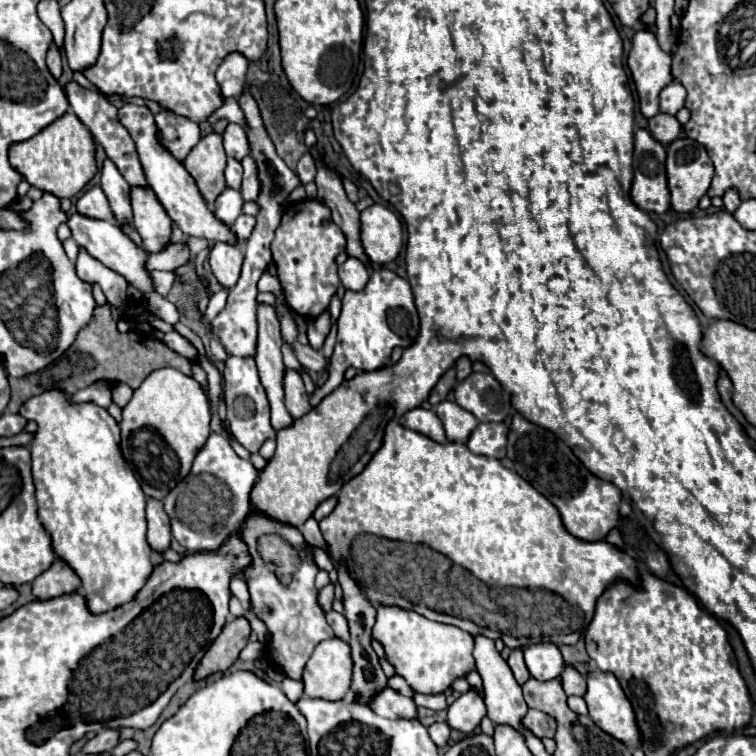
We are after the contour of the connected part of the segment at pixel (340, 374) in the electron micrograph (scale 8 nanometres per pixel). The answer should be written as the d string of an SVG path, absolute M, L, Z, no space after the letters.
M376 269L370 275L368 285L362 291L346 291L342 297L342 313L336 321L338 327L338 337L336 337L336 347L334 347L334 355L330 359L330 377L328 381L314 391L314 395L310 397L312 407L316 407L328 393L332 393L342 381L344 381L344 371L348 367L356 367L358 371L374 371L380 367L386 367L390 363L390 353L396 345L406 347L408 343L414 341L414 337L418 335L418 313L414 307L414 297L410 291L410 283L402 277L398 277L394 271L390 269Z

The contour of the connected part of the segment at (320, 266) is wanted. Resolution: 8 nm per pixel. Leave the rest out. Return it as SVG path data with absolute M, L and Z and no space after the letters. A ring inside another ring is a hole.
M304 199L290 203L284 209L276 237L272 241L272 257L278 269L280 285L284 287L284 299L294 313L306 319L316 319L322 311L328 309L330 299L340 285L336 255L342 253L344 247L346 237L330 219L330 211L322 201ZM324 221L328 223L324 225Z

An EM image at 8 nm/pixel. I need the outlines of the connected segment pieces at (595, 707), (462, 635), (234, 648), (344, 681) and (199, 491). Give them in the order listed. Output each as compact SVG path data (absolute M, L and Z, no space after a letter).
M592 669L588 671L586 675L586 683L588 683L588 689L584 693L584 701L588 705L588 715L590 719L602 729L602 731L608 731L608 735L620 739L622 743L626 745L640 745L640 731L636 727L636 719L634 719L634 711L632 711L632 705L630 701L626 699L618 679L608 673L608 671L600 671L600 669Z
M380 605L372 635L384 645L386 659L394 665L396 673L404 677L416 693L444 693L456 679L476 669L472 657L474 639L470 633L452 625L430 621L416 615L416 611Z
M236 617L234 621L226 623L222 633L212 641L208 651L200 659L194 671L194 681L200 681L216 671L226 671L238 659L240 651L246 647L250 631L252 629L248 621L242 617Z
M340 639L322 641L308 659L302 675L304 695L338 701L350 691L352 659L348 643Z
M212 433L198 451L188 477L164 499L164 511L172 523L172 537L188 551L218 551L232 535L240 533L250 511L250 491L256 479L256 467L240 459L222 433Z

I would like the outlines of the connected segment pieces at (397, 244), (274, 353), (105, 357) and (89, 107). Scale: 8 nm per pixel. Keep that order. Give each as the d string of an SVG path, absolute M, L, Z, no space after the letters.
M370 205L362 211L362 243L372 263L384 265L403 249L403 225L397 213L384 205Z
M258 305L258 351L256 351L256 365L258 365L258 373L260 373L260 381L262 381L262 387L266 391L266 397L268 397L268 403L270 403L270 423L276 431L284 429L284 427L290 427L292 425L292 417L290 413L286 411L284 407L284 361L282 361L282 335L280 335L280 323L278 323L278 317L276 317L276 311L272 305Z
M96 307L94 311L94 319L90 321L88 327L84 327L76 341L72 343L72 347L50 367L46 367L44 371L38 371L34 375L22 377L22 379L14 379L12 383L12 399L8 405L10 413L18 413L18 409L22 407L24 401L28 401L34 395L40 395L44 391L50 389L60 389L64 391L68 397L74 395L76 391L90 387L96 381L108 381L108 383L126 383L132 389L138 389L140 383L156 369L160 367L174 367L178 371L182 371L184 375L192 377L192 367L188 363L188 359L180 357L178 353L174 353L172 349L168 349L162 341L154 339L152 335L146 333L140 335L136 331L130 333L118 333L116 329L116 321L110 315L110 307Z
M76 81L66 83L66 97L70 101L72 111L78 115L78 119L88 127L88 131L94 135L94 139L106 149L108 159L112 159L112 163L118 167L118 171L122 173L122 177L128 181L130 187L148 187L146 179L144 179L144 171L140 167L140 159L136 155L136 145L132 143L132 137L128 135L128 131L122 127L120 119L118 119L118 109L106 101L104 95L94 93L90 89L80 87Z

